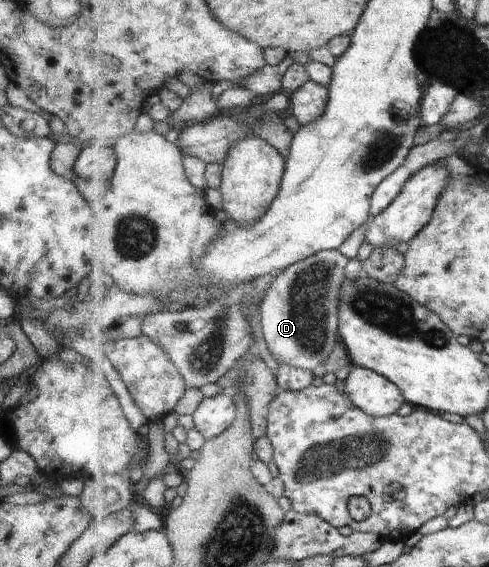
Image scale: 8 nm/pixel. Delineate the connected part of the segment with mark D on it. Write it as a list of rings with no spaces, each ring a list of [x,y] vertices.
[[[340,250],[319,252],[289,266],[266,290],[259,317],[268,348],[280,366],[311,371],[331,358],[340,342],[339,294],[348,279],[348,262]]]

